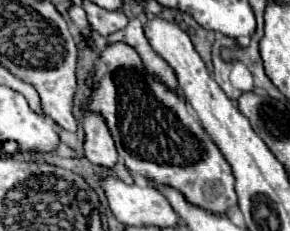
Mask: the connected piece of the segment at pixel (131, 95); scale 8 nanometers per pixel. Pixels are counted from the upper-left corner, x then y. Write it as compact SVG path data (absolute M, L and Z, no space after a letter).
M108 43L98 57L96 71L88 75L86 87L88 93L82 101L82 113L92 111L104 117L116 143L116 151L134 177L142 177L158 187L168 185L182 193L190 205L196 205L214 215L228 215L228 211L236 205L234 175L228 161L224 159L216 143L208 137L196 115L192 115L184 97L178 91L170 89L166 83L162 83L156 75L148 73L138 51L132 45Z

